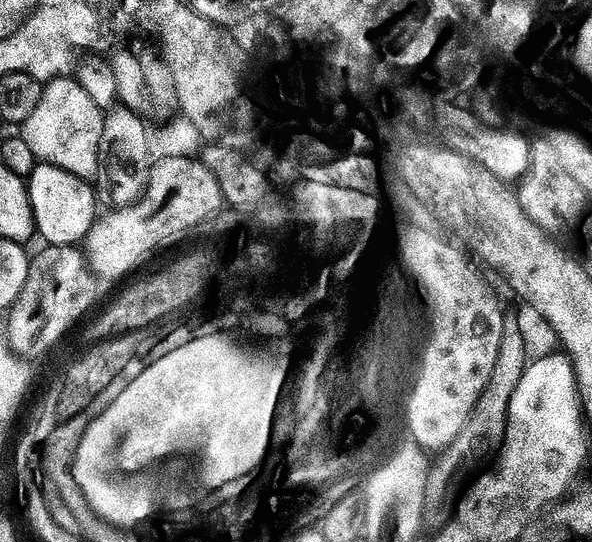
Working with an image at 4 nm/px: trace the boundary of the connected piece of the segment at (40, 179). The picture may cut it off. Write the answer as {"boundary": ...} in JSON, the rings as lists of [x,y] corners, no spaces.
{"boundary":[[[40,163],[27,180],[28,196],[36,222],[36,235],[54,247],[75,247],[83,244],[98,220],[96,195],[91,182],[79,179],[48,163]]]}

